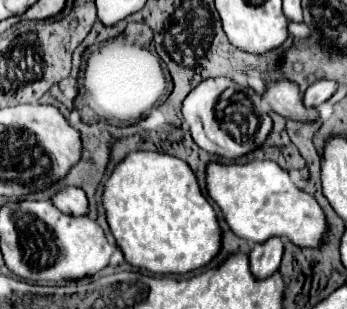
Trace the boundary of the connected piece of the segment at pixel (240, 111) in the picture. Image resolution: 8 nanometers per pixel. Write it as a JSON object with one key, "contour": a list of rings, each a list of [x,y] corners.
{"contour":[[[208,78],[192,88],[182,102],[182,116],[190,128],[192,140],[202,150],[228,160],[240,158],[246,152],[258,148],[272,130],[272,120],[264,112],[260,96],[228,78]]]}

